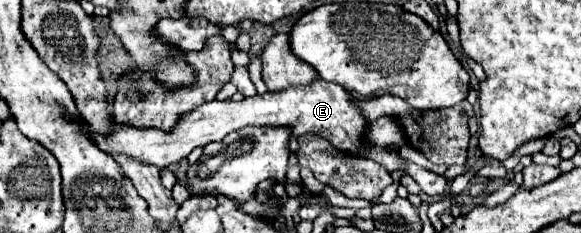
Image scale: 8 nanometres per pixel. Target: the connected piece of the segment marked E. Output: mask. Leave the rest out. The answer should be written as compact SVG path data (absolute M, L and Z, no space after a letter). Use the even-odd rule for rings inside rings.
M321 78L313 80L307 86L295 86L295 88L283 90L283 92L255 94L255 96L243 98L241 102L233 102L233 100L219 102L219 100L215 100L215 102L203 104L203 106L195 108L191 114L185 114L179 120L179 126L171 134L163 134L163 130L131 130L129 126L115 126L115 132L111 134L111 138L99 138L99 134L95 134L93 130L91 130L91 136L95 138L99 148L103 148L109 154L123 152L123 154L127 154L135 160L153 164L157 168L167 168L167 166L177 164L183 158L187 158L193 148L207 146L209 142L217 142L217 140L225 138L229 132L245 128L249 124L255 124L255 126L291 126L293 136L313 132L313 134L323 136L335 148L339 148L343 152L351 152L351 154L365 156L365 158L371 158L375 162L381 162L387 170L395 170L395 168L405 164L407 174L421 186L421 190L427 196L443 194L447 190L447 184L449 184L439 174L433 174L433 172L429 172L429 170L425 170L417 164L403 162L399 158L399 154L391 152L389 148L363 146L361 136L363 136L363 128L367 126L367 120L363 118L359 108L355 108L351 104L351 96L341 86L323 82Z

